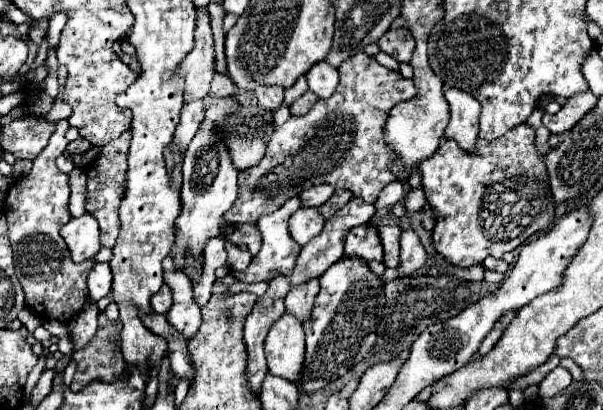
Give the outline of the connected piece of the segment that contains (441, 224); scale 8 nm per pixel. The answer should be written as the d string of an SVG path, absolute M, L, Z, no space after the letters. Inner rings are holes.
M523 123L523 125L513 127L513 131L507 131L507 133L505 133L501 139L497 139L497 141L479 139L479 141L477 141L477 153L475 153L475 155L471 155L471 153L467 153L467 151L461 151L461 149L457 147L457 143L453 143L451 139L447 139L447 141L435 151L435 155L433 155L431 159L427 159L427 163L421 163L421 169L419 169L419 171L421 171L421 179L423 179L423 189L425 189L425 195L427 195L427 201L429 201L431 209L433 209L433 213L435 213L433 245L435 245L435 251L437 251L445 261L449 261L449 263L455 265L455 267L471 267L471 265L481 265L487 255L491 255L491 257L495 257L495 259L501 259L503 253L513 251L515 247L523 245L529 237L545 231L545 229L551 225L551 221L555 219L555 199L553 199L553 195L551 195L545 161L537 155L533 141L535 141L535 131L533 131L529 125Z

